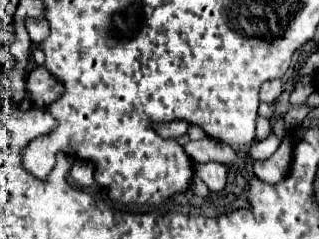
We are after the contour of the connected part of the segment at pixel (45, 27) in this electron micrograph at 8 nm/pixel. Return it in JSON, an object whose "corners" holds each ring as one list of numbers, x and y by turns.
{"corners":[[29,18,25,26,27,26,27,32,35,44,39,44,41,40,45,40,49,36,49,24,43,18]]}

